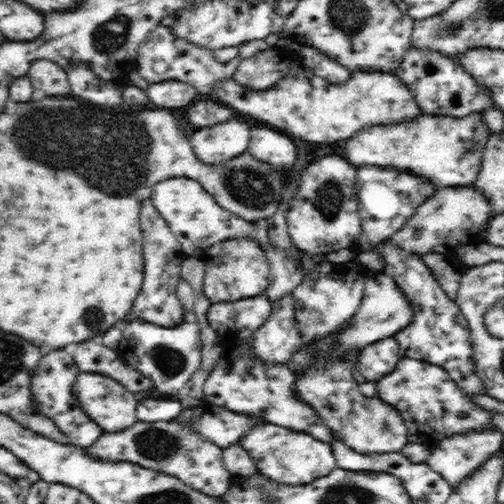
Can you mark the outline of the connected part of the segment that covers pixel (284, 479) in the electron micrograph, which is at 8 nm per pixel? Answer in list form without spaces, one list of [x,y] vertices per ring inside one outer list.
[[[265,421],[253,428],[250,434],[246,434],[241,443],[255,461],[257,472],[276,483],[290,485],[312,483],[318,478],[328,476],[328,472],[336,468],[336,456],[332,456],[328,444],[304,432],[294,432]]]

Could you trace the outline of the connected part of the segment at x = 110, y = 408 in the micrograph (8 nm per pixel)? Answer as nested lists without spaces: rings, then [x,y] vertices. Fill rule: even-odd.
[[[80,372],[76,375],[74,384],[76,401],[84,408],[84,413],[104,430],[104,433],[121,432],[121,430],[131,428],[138,421],[137,408],[139,402],[136,401],[134,393],[128,389],[124,390],[122,384],[113,378],[108,378],[103,374]]]

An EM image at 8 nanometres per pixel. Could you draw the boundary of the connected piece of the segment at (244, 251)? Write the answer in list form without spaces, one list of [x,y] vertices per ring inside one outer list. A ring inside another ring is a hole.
[[[248,237],[213,244],[201,259],[204,261],[203,293],[210,302],[225,303],[264,295],[269,285],[271,269],[260,243]]]

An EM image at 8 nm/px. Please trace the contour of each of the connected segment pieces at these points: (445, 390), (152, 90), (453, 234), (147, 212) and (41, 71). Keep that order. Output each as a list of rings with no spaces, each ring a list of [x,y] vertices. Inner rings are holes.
[[[406,356],[392,372],[375,381],[379,400],[391,406],[404,420],[410,443],[432,450],[448,436],[494,429],[492,412],[472,403],[455,380],[440,366]]]
[[[164,80],[164,82],[156,82],[150,84],[147,89],[147,95],[152,104],[162,109],[171,111],[182,111],[182,106],[188,106],[192,102],[196,102],[200,94],[191,84],[180,82],[178,80]]]
[[[441,187],[428,198],[416,212],[406,220],[406,224],[390,236],[390,241],[404,251],[425,255],[440,253],[448,255],[460,245],[469,244],[470,238],[479,235],[489,222],[489,200],[472,187]]]
[[[150,198],[143,201],[140,208],[141,250],[144,259],[144,278],[136,300],[132,302],[128,316],[124,316],[122,324],[127,324],[134,319],[142,319],[152,324],[172,326],[180,324],[184,316],[184,309],[177,297],[176,286],[180,277],[180,264],[186,254],[181,250],[179,240],[171,231],[169,224],[152,205]]]
[[[42,59],[34,61],[27,77],[32,86],[45,92],[46,96],[71,96],[67,72],[60,65],[56,65],[56,62]]]

